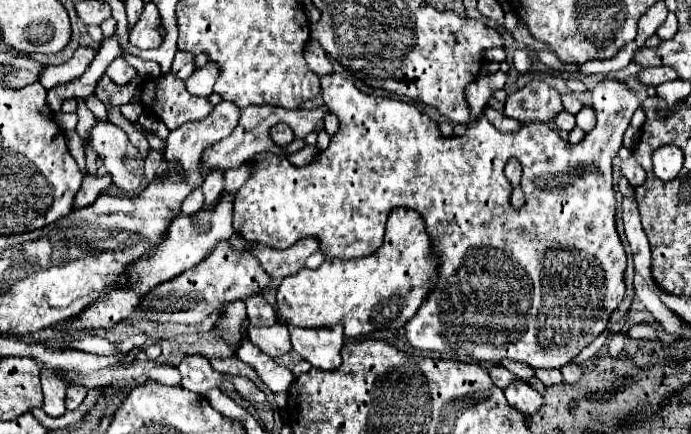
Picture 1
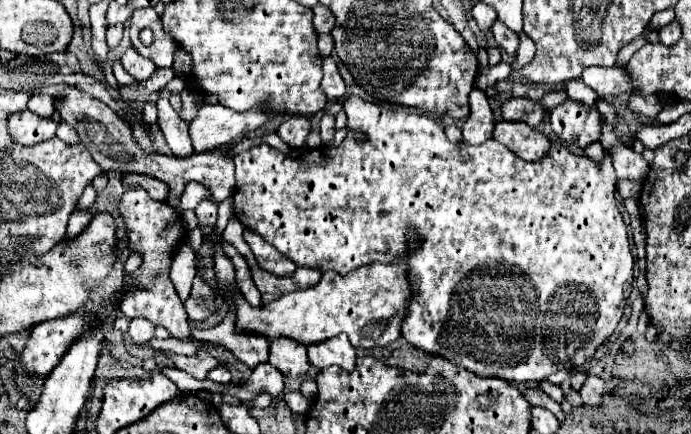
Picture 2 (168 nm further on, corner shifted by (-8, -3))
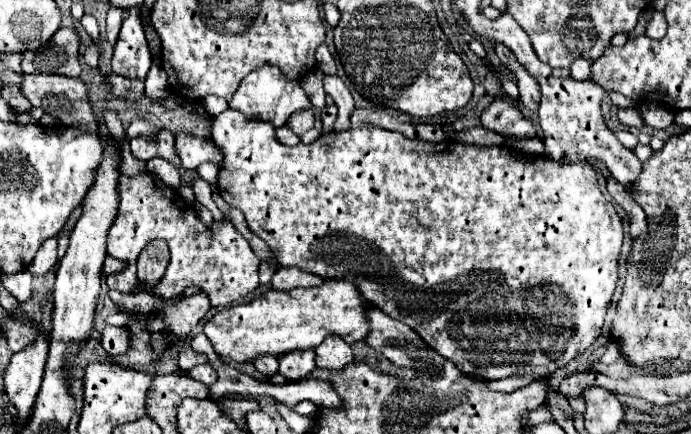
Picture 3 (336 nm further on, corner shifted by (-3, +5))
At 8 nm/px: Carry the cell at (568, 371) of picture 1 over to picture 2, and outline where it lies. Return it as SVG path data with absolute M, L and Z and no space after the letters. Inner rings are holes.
M587 374L585 384L583 384L583 388L579 390L579 394L581 394L581 400L583 400L585 404L599 404L599 402L601 402L601 394L603 394L603 392L609 392L609 390L613 390L613 388L615 388L615 386L613 386L611 382L603 382L599 376Z

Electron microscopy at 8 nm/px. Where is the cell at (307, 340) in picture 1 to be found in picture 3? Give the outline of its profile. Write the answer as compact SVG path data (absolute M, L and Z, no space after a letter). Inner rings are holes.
M326 336L326 340L316 348L316 366L322 370L344 370L354 362L352 348L340 340L340 336Z

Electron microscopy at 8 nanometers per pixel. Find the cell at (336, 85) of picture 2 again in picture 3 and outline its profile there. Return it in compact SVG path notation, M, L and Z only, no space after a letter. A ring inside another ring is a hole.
M326 76L324 78L324 88L326 88L326 94L330 94L334 104L338 106L338 118L334 122L334 130L336 132L348 130L350 128L350 116L354 112L352 94L348 92L348 88L344 86L344 82L338 76Z

